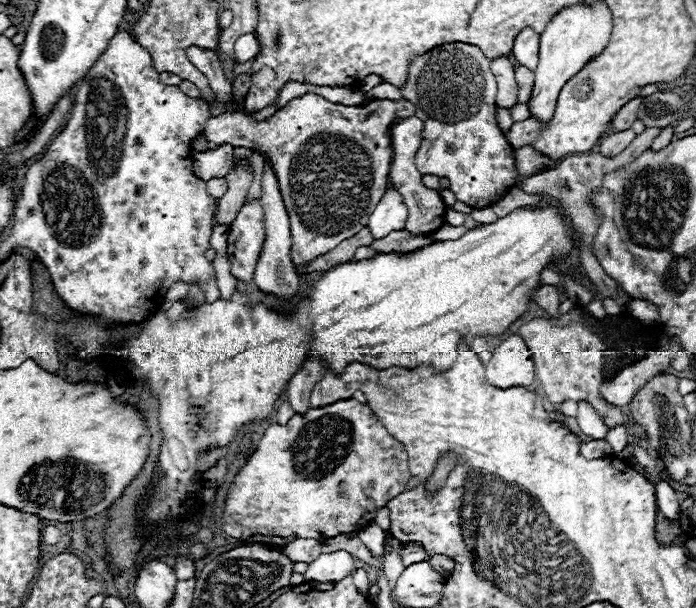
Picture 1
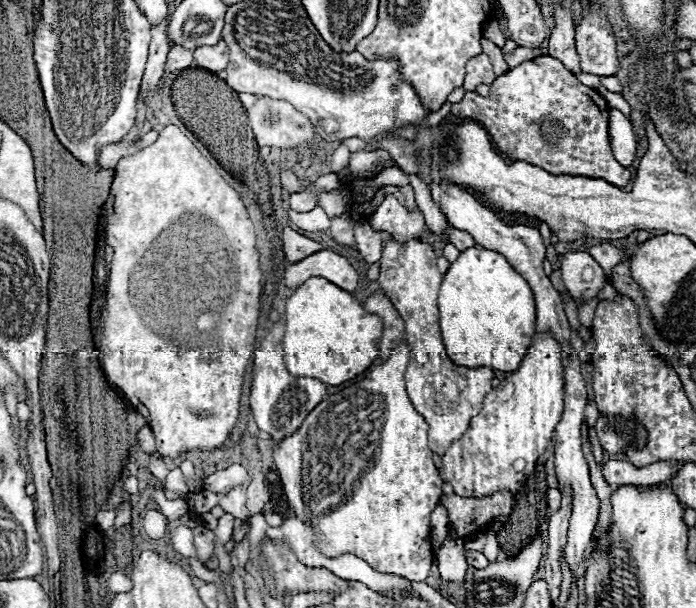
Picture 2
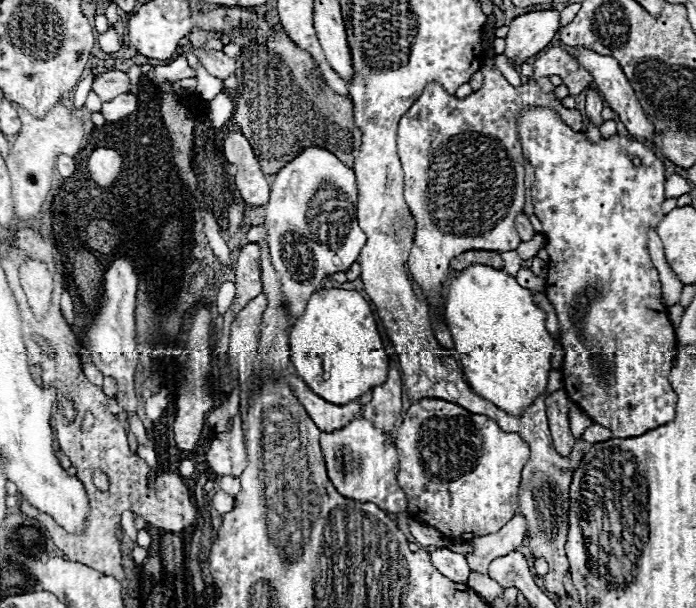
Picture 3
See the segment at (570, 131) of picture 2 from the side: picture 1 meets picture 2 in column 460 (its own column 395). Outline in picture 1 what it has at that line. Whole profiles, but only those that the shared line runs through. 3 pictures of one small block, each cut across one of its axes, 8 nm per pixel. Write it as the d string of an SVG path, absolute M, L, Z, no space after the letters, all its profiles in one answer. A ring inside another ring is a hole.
M316 94L316 104L286 104L266 122L252 122L252 118L244 116L242 112L220 114L204 124L202 136L206 138L208 148L216 148L220 144L232 144L232 146L256 148L270 158L272 168L278 176L286 212L290 216L292 262L296 266L306 266L320 254L326 254L328 250L336 248L346 238L352 238L356 230L362 230L368 224L372 210L378 206L380 198L388 190L388 170L392 162L388 130L396 118L410 118L410 116L414 116L414 104L408 102L406 98L400 100L384 98L384 100L372 100L364 106L344 106L344 104L328 102L326 98Z

